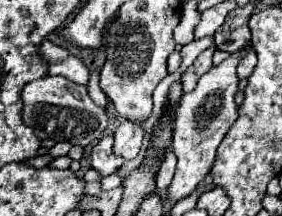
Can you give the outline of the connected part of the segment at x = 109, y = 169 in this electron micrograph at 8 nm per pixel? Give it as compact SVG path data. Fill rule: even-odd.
M105 136L103 140L99 140L99 144L91 152L91 168L101 176L115 174L123 166L123 162L125 162L123 156L115 156L113 152L111 136Z

